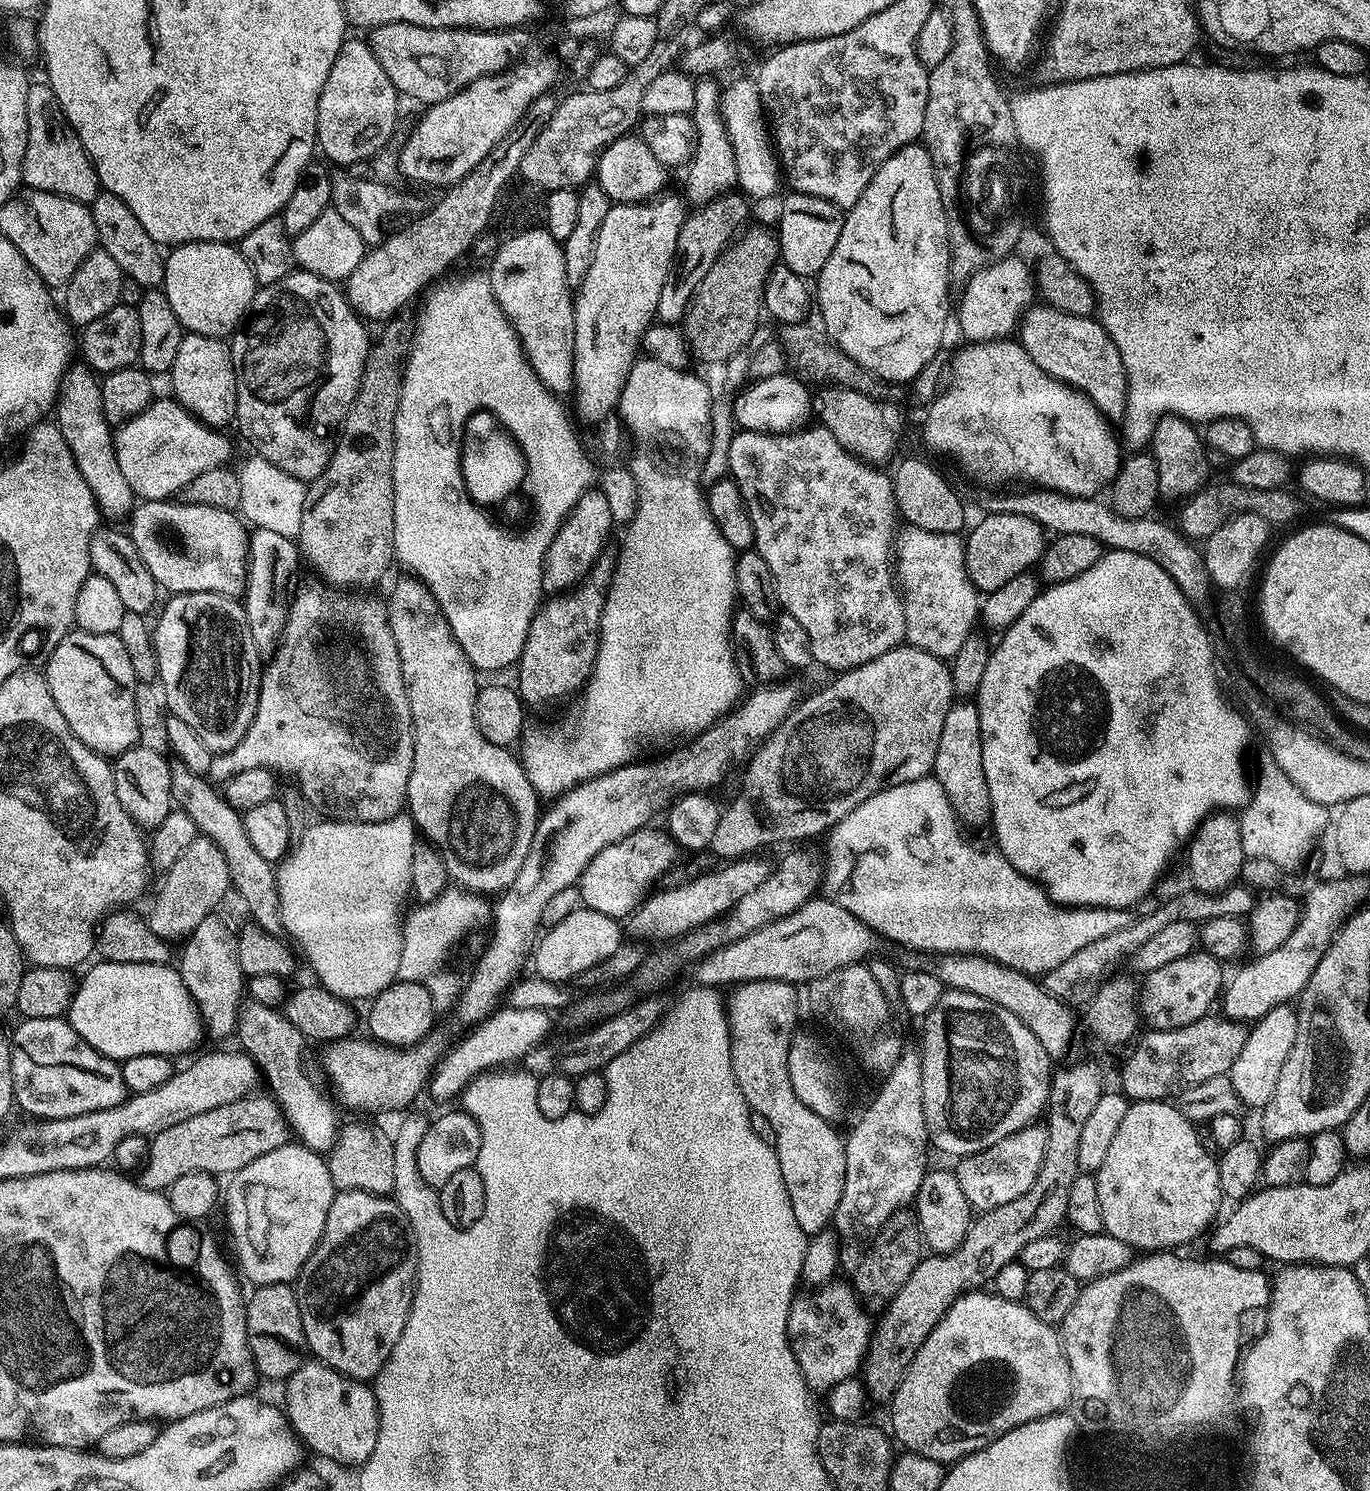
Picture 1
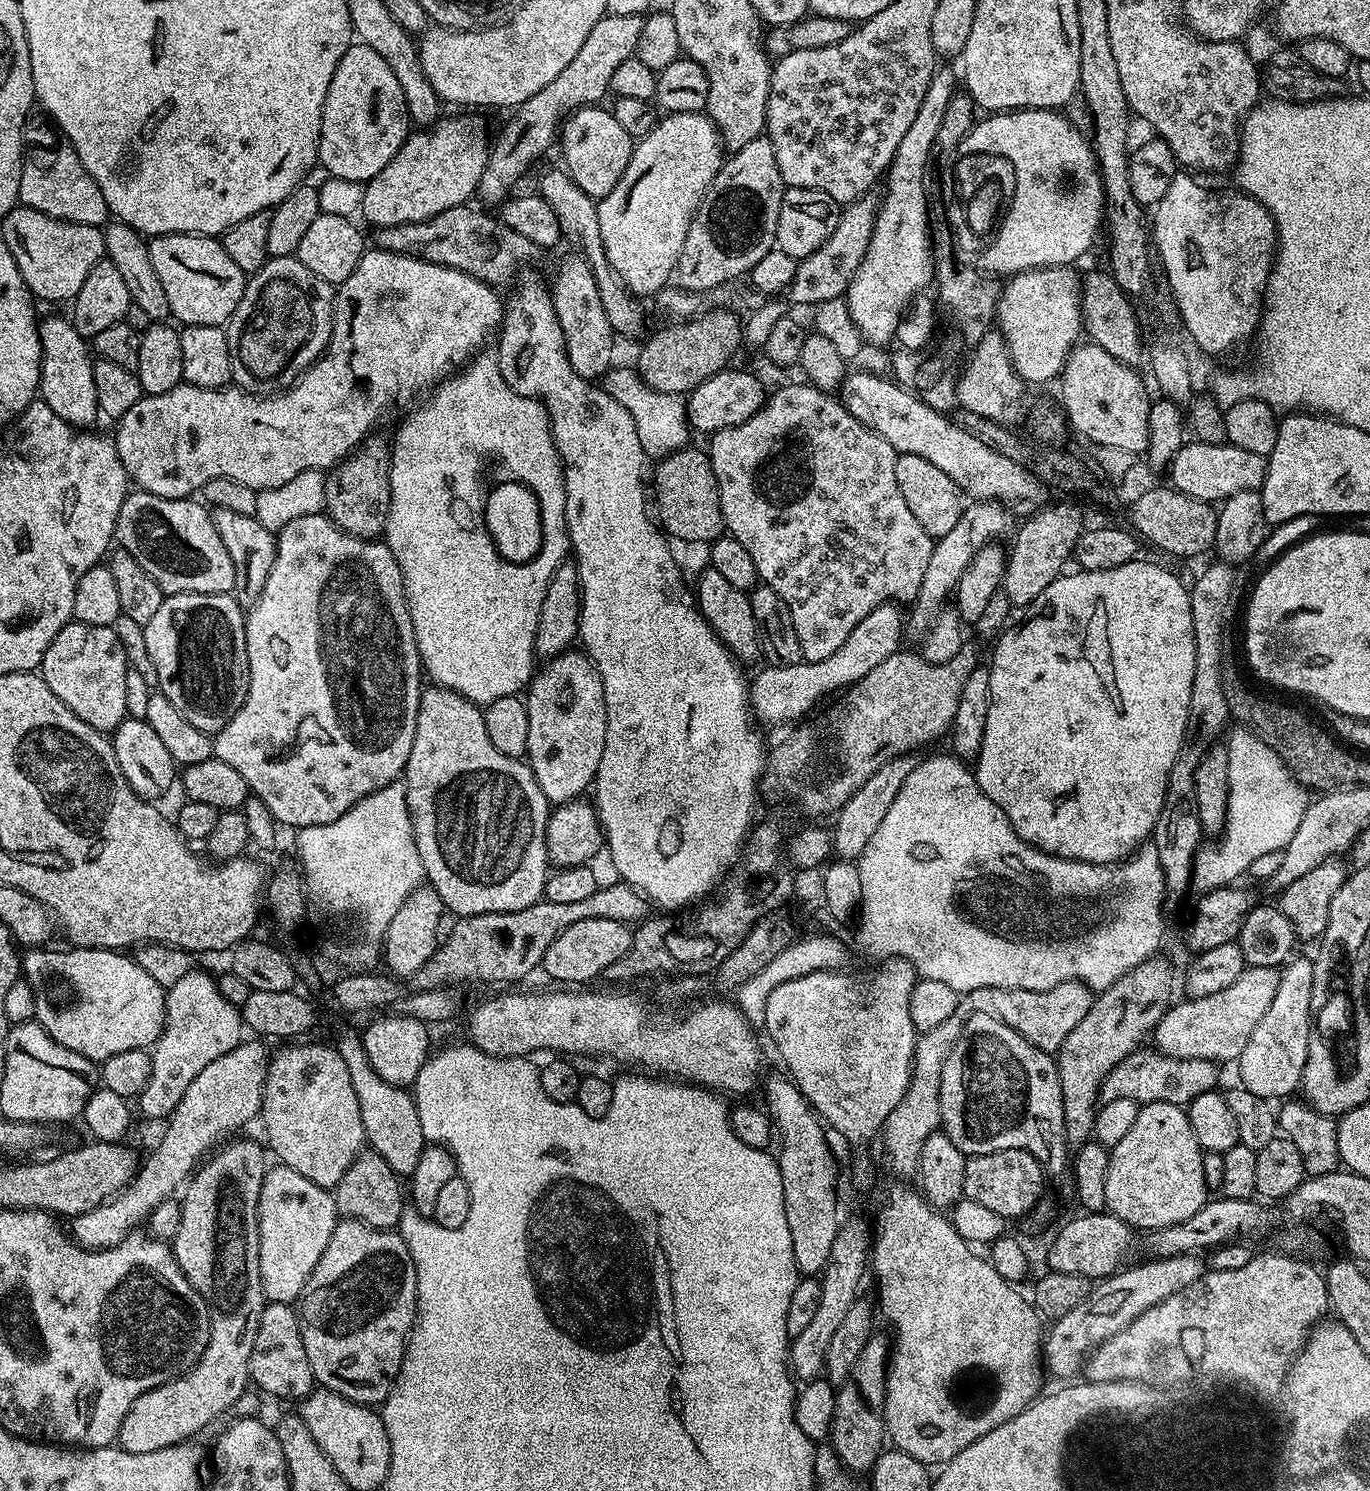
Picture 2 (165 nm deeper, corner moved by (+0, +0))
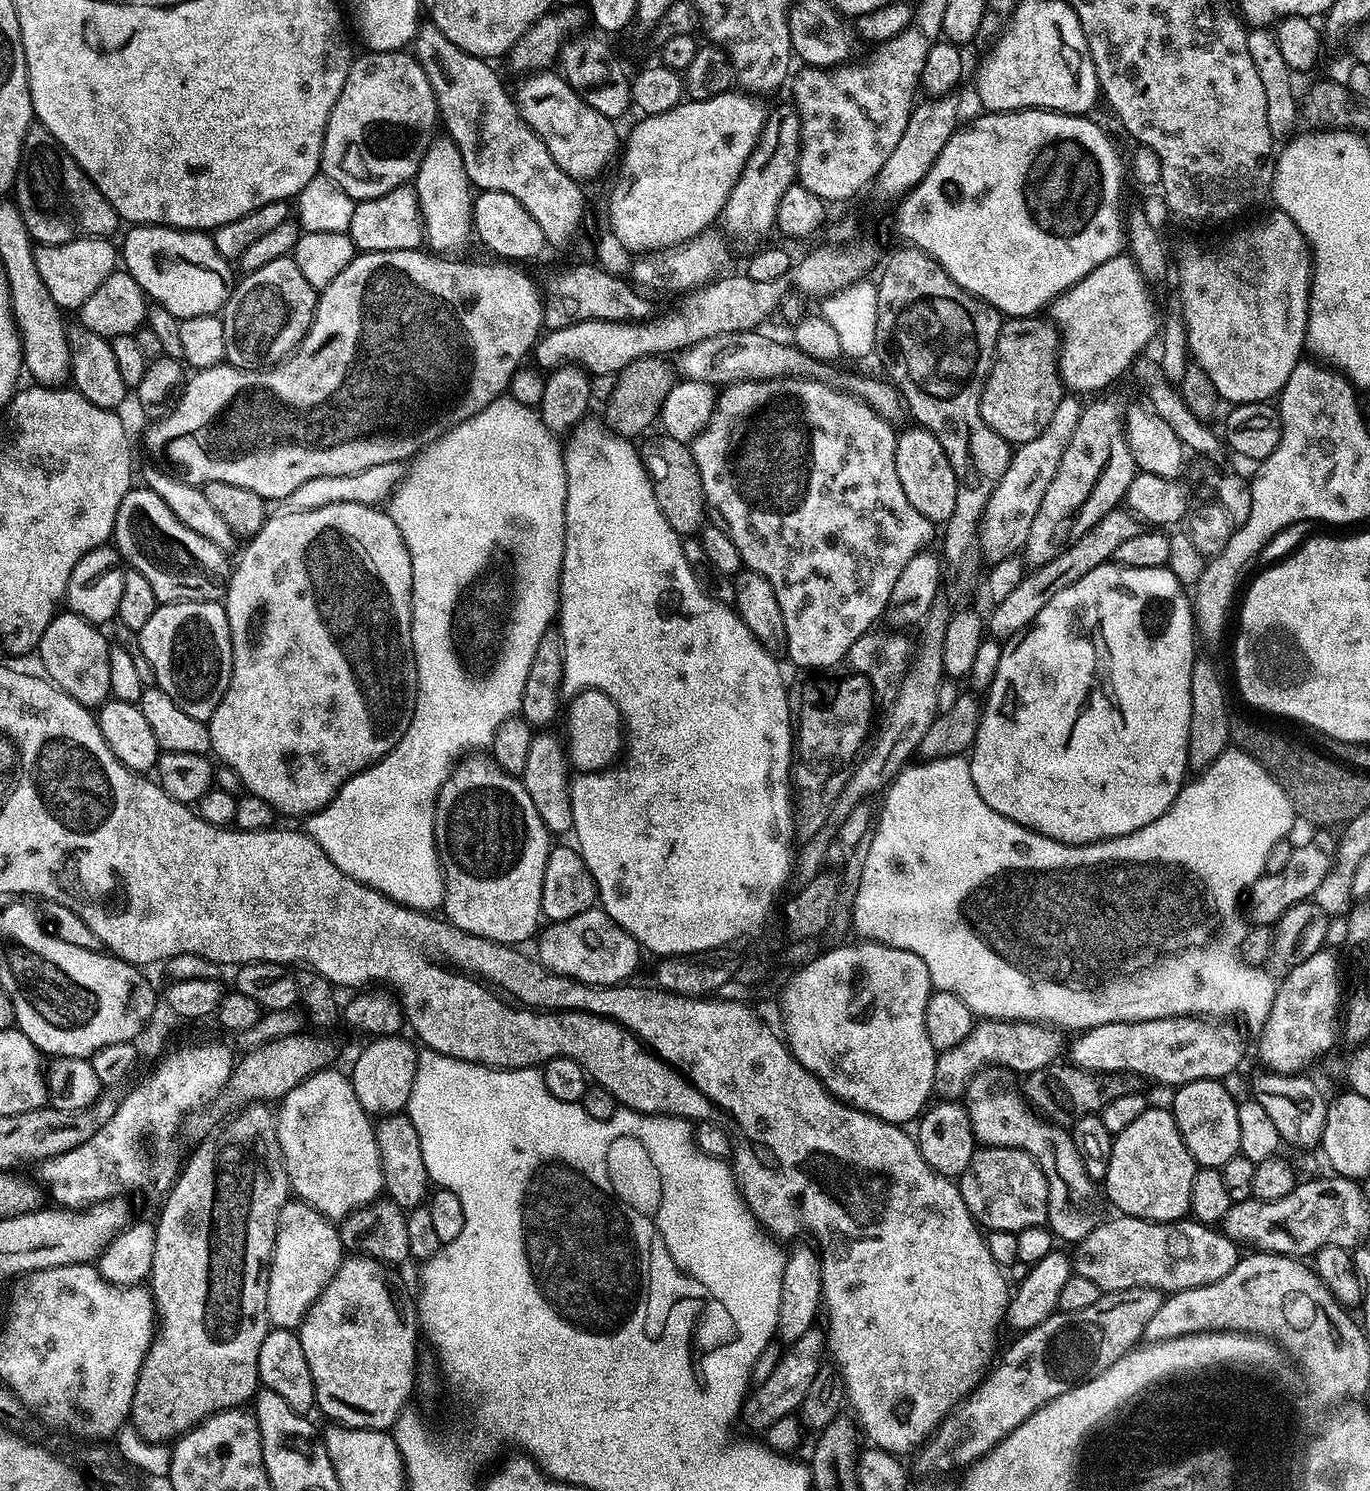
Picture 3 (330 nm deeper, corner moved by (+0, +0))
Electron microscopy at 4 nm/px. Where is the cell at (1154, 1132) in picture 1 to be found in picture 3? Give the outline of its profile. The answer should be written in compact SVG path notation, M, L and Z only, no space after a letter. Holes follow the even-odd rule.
M1149 1106L1142 1115L1126 1130L1115 1133L1110 1154L1110 1166L1106 1170L1106 1178L1102 1182L1106 1200L1116 1207L1117 1213L1136 1216L1139 1220L1182 1220L1190 1212L1190 1186L1194 1183L1194 1174L1198 1165L1186 1150L1186 1142L1182 1142L1182 1134L1174 1122L1171 1111L1167 1107Z

